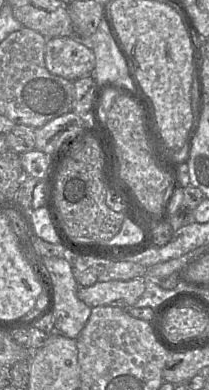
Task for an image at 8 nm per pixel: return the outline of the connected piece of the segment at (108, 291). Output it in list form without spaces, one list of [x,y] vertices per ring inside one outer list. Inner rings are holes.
[[[144,277],[129,280],[98,281],[78,288],[78,297],[89,307],[116,306],[132,308],[145,291]]]

